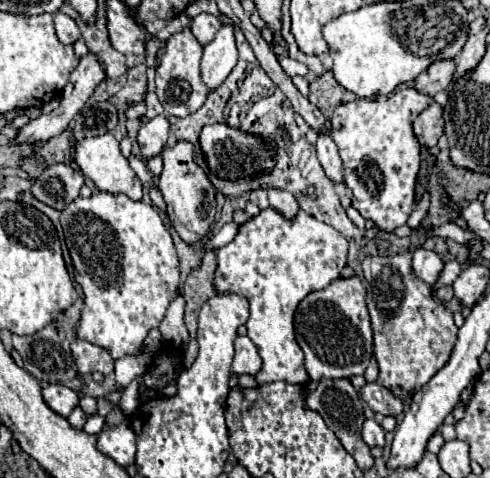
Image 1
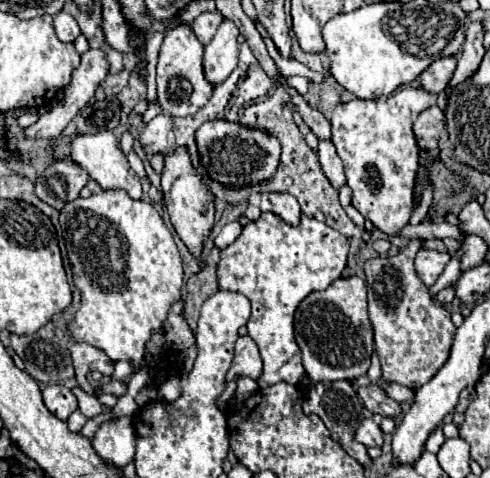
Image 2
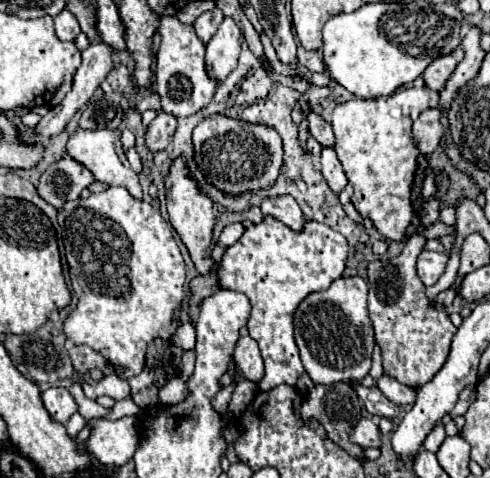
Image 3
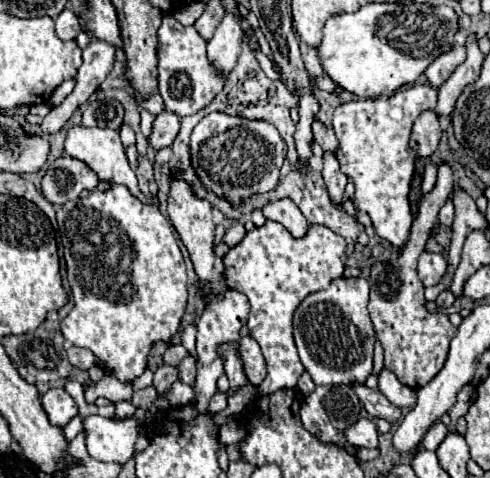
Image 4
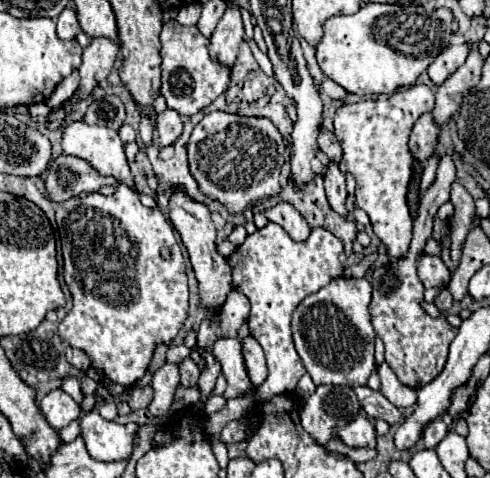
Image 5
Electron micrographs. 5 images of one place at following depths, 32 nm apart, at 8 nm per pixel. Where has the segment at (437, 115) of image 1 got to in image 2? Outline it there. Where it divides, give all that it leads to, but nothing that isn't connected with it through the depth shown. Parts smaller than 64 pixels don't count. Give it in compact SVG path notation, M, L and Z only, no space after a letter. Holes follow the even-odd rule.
M438 106L426 108L414 122L414 136L420 150L434 150L438 148L438 138L444 130L444 112Z

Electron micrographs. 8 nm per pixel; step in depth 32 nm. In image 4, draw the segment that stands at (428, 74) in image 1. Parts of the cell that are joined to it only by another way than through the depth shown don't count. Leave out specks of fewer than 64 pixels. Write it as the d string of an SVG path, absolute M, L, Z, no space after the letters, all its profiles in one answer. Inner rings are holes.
M454 44L448 52L440 54L428 68L426 68L426 76L430 80L430 84L434 88L442 86L444 80L466 60L466 46L464 44Z

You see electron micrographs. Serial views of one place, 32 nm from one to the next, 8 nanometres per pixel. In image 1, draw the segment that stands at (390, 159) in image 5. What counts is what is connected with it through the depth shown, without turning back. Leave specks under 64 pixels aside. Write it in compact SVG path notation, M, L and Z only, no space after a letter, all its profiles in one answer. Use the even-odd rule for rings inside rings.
M398 88L392 96L380 98L356 98L354 102L340 104L332 118L332 140L338 146L340 158L344 162L344 184L352 190L352 206L366 218L372 220L380 230L394 232L398 226L408 222L410 212L414 210L414 186L420 170L420 146L412 132L414 118L434 102L432 96L418 92L416 88Z

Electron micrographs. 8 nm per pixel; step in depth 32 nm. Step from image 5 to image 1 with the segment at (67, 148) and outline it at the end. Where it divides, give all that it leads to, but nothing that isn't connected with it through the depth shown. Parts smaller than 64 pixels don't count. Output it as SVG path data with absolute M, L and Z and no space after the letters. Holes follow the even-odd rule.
M112 132L78 140L74 144L74 160L80 166L80 170L86 174L86 178L90 178L102 192L124 192L132 200L142 198L142 182L136 176L136 172L130 168L128 160L122 156L120 144Z

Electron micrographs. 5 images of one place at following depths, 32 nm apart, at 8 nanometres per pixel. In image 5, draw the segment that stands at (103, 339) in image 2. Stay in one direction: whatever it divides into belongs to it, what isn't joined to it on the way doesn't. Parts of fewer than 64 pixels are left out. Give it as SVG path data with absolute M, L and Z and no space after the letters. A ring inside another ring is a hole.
M120 184L118 192L112 194L112 196L100 196L98 192L94 192L94 194L88 194L84 198L74 196L70 200L60 202L58 208L56 208L56 224L58 224L60 244L62 244L62 258L64 258L64 282L70 290L70 294L72 294L72 304L74 304L72 310L66 314L66 318L60 322L58 336L60 336L62 342L70 344L72 348L86 352L90 356L92 368L96 368L98 374L102 374L104 380L108 380L112 384L120 384L122 388L132 388L146 374L156 346L160 346L160 344L170 346L172 340L182 330L186 318L188 318L188 282L186 282L186 272L184 272L184 256L182 256L182 250L176 242L172 224L162 216L162 212L158 208L142 206L140 194L126 184Z

